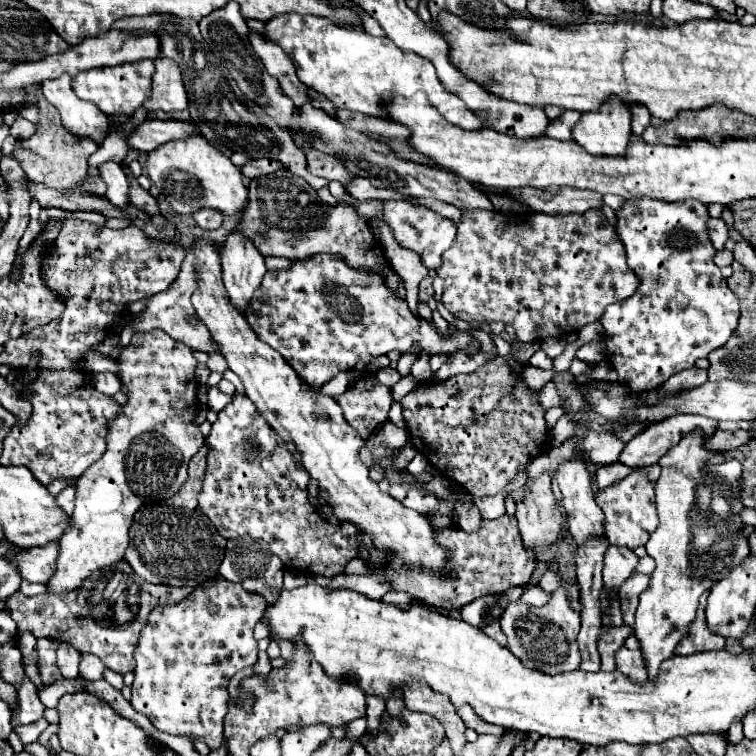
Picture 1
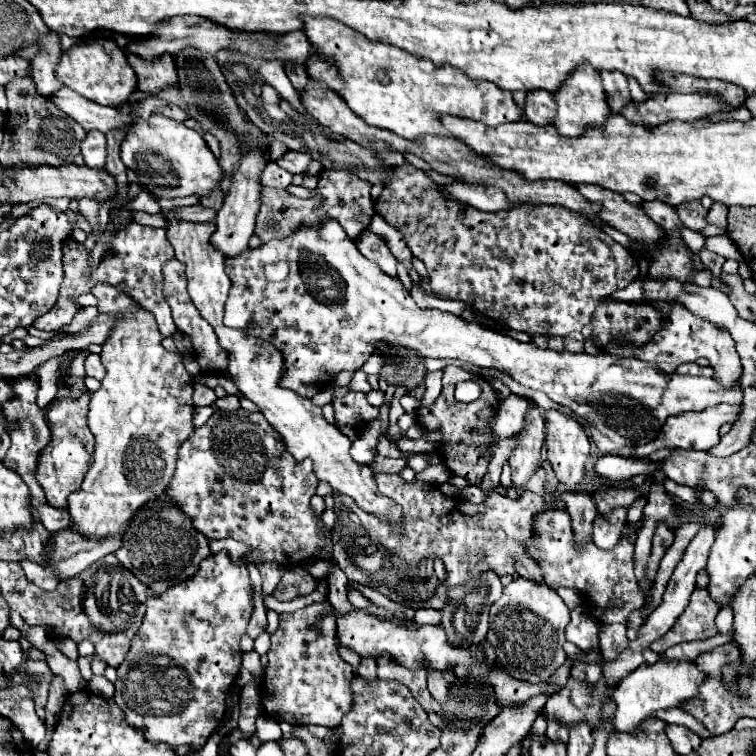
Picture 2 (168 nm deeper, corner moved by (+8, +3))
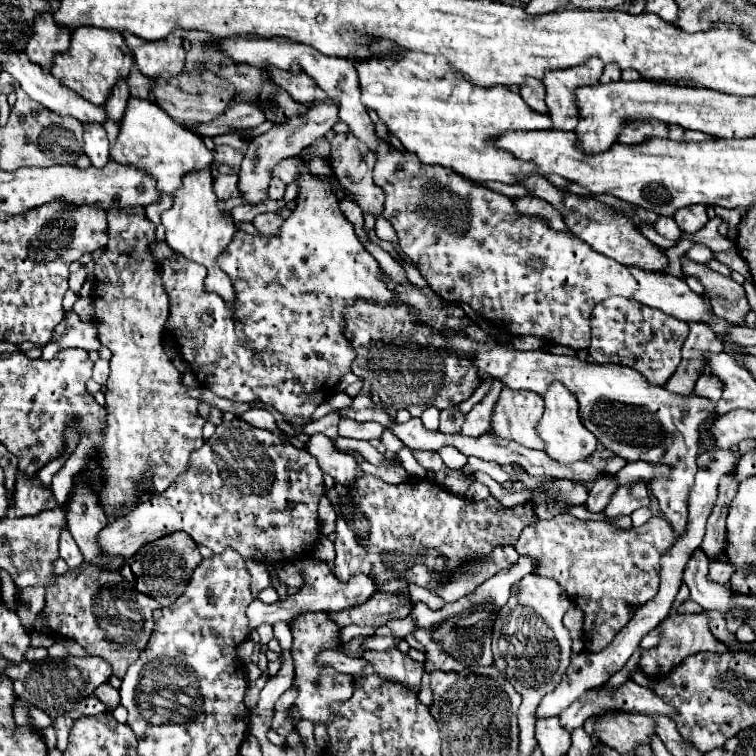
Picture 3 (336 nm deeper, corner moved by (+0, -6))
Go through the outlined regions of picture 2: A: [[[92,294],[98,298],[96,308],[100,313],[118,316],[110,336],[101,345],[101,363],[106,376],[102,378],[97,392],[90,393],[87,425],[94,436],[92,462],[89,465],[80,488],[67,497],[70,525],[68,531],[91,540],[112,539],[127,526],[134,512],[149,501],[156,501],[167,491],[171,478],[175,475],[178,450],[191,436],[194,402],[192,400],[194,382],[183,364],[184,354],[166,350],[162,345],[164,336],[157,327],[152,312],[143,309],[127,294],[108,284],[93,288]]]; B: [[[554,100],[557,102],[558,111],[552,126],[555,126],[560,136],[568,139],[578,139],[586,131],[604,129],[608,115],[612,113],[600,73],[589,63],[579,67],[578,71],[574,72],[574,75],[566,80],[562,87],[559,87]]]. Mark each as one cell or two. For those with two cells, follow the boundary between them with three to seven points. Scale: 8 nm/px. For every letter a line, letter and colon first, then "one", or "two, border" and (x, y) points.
A: one
B: one

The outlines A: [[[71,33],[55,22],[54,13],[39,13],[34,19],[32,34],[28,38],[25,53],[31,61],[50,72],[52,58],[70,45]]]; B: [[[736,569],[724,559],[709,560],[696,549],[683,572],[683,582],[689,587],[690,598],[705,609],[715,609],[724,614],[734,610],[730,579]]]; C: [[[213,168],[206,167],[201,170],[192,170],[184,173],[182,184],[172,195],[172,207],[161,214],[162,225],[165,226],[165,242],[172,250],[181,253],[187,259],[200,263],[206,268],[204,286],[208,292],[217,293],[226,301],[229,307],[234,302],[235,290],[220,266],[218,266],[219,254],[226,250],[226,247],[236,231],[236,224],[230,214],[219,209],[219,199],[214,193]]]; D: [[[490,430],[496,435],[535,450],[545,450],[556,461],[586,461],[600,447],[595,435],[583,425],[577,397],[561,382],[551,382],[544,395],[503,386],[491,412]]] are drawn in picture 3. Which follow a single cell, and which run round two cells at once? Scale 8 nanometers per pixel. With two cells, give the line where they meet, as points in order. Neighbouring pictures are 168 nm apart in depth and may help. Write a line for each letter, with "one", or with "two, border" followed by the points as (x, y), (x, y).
A: one
B: two, border (710, 560), (708, 575), (713, 580), (728, 587)
C: one
D: two, border (542, 396), (543, 410), (536, 423), (535, 431), (542, 441), (544, 449)

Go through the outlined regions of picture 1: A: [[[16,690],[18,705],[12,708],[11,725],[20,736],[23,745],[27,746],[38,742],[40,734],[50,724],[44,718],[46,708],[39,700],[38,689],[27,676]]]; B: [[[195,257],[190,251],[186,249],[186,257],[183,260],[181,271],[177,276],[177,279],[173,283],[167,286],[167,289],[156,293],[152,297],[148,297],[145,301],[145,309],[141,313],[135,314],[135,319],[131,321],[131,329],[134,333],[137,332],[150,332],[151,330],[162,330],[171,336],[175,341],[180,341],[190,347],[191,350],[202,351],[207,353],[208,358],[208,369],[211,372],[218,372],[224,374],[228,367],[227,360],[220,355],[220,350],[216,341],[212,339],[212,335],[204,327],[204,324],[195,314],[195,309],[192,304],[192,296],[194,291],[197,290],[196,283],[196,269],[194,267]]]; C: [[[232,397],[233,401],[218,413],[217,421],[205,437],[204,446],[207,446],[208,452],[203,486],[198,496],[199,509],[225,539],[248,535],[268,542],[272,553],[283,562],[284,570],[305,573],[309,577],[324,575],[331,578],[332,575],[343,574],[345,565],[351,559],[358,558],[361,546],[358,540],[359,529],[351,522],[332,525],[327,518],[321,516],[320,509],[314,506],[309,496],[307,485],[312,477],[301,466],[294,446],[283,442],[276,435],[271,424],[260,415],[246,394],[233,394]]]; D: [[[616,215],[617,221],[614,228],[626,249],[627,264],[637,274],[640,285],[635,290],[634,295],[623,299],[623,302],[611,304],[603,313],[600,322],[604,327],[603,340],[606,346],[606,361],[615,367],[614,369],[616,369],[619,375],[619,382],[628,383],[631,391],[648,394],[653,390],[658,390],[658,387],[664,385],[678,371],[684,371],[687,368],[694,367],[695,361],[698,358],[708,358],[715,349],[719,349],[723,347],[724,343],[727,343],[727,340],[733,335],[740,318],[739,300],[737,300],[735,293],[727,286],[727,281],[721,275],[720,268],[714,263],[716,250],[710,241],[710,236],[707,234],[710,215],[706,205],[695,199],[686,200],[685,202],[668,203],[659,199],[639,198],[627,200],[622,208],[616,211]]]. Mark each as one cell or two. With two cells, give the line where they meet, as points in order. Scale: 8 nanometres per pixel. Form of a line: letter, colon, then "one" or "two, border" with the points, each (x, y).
A: two, border (43, 716), (31, 723), (21, 724), (14, 728)
B: one
C: one
D: one

